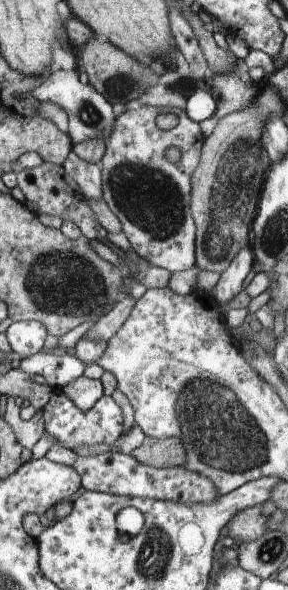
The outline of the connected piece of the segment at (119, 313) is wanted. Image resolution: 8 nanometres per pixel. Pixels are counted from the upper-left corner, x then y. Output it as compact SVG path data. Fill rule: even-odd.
M129 294L123 301L117 303L107 315L93 324L83 336L91 337L91 339L105 339L108 342L127 323L135 305L137 305L137 301Z

